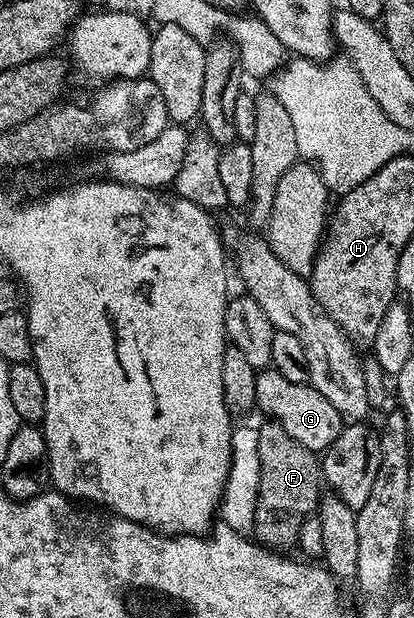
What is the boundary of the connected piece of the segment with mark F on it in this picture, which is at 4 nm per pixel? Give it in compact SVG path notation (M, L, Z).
M266 419L264 423L257 428L261 481L251 532L256 543L270 550L292 549L299 538L303 522L310 514L318 511L318 501L323 495L319 456L307 450L307 446L295 442L295 438L291 438L291 434L287 434L287 430L283 430L283 426L274 420Z

